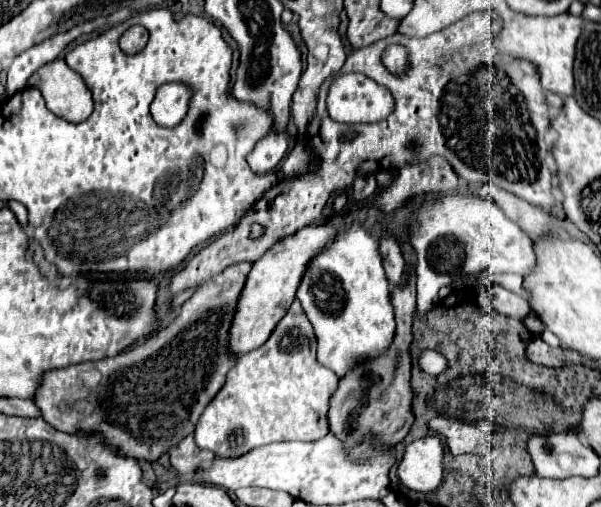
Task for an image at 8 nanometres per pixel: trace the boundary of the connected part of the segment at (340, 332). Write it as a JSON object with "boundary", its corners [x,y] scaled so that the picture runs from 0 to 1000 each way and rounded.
{"boundary":[[[597,440],[567,448],[557,475],[517,515],[511,538],[501,550],[494,590],[501,594],[511,629],[524,645],[524,661],[531,669],[531,688],[527,688],[531,716],[547,724],[554,736],[561,736],[564,748],[574,744],[574,736],[587,720],[607,716],[607,708],[624,708],[627,700],[644,696],[657,665],[657,613],[651,602],[651,574],[654,562],[647,562],[634,523],[631,471],[617,467]]]}

